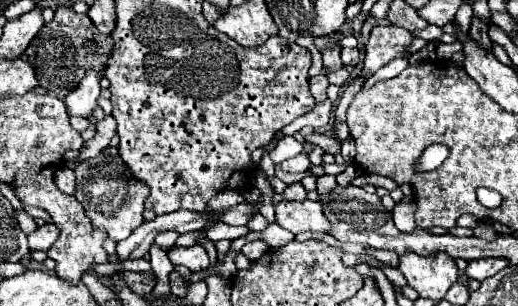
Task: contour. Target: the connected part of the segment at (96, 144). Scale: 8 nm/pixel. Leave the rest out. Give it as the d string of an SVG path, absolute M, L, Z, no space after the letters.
M106 116L104 120L100 120L96 124L94 138L90 142L86 142L86 146L84 146L86 152L80 150L78 158L80 160L86 160L86 158L92 158L92 156L98 156L104 148L108 148L108 144L110 144L110 140L112 140L114 134L116 134L116 122L114 122L112 116Z

